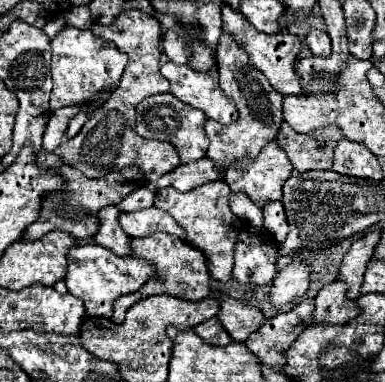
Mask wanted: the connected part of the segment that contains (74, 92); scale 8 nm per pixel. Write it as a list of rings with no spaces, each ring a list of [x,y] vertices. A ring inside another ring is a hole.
[[[77,27],[61,29],[51,41],[51,49],[53,49],[53,61],[51,61],[53,91],[49,101],[51,111],[69,105],[91,103],[101,91],[111,89],[115,83],[119,83],[121,73],[129,61],[127,53],[121,53],[115,43],[95,37],[89,29],[77,29]]]

